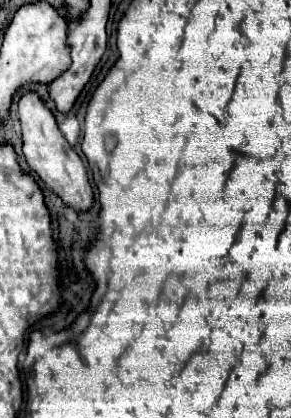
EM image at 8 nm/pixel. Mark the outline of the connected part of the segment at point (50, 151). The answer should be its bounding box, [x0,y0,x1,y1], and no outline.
[18,93,94,213]

